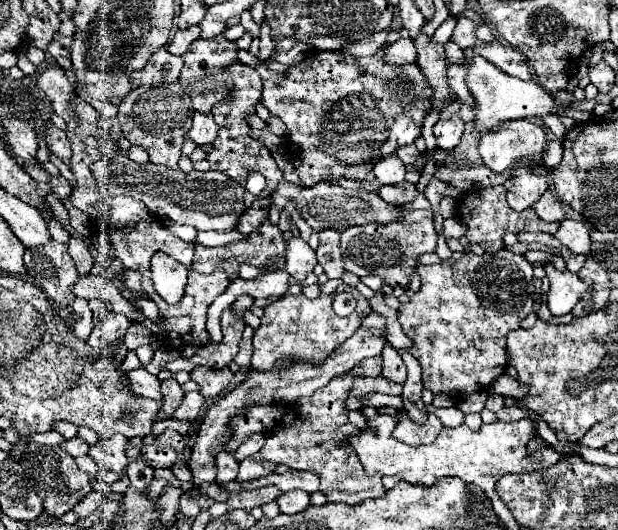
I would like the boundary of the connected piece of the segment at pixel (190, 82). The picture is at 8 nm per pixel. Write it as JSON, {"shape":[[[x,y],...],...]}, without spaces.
{"shape":[[[225,37],[215,39],[197,39],[189,45],[187,53],[183,55],[183,69],[179,75],[179,85],[185,95],[191,97],[193,109],[199,113],[211,113],[213,105],[227,99],[227,91],[231,91],[231,83],[227,83],[225,67],[237,61],[237,45],[227,41]]]}

